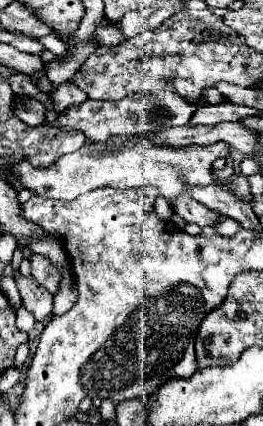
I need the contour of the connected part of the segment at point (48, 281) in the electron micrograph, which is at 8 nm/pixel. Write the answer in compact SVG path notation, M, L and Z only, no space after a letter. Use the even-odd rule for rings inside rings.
M34 255L32 257L32 277L44 287L48 289L52 295L58 293L58 285L60 285L60 271L42 255Z

